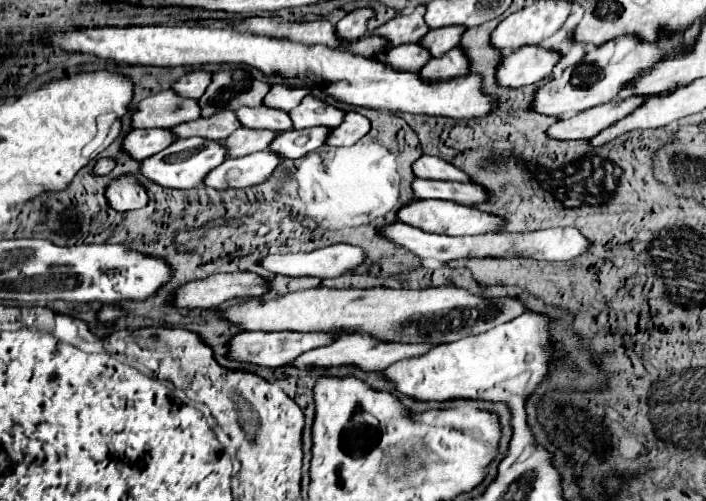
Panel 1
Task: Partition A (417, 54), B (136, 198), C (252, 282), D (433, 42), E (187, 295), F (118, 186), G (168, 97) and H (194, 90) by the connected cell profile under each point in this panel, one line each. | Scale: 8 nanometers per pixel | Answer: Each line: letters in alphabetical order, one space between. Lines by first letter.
A
B F
C E
D
G
H

